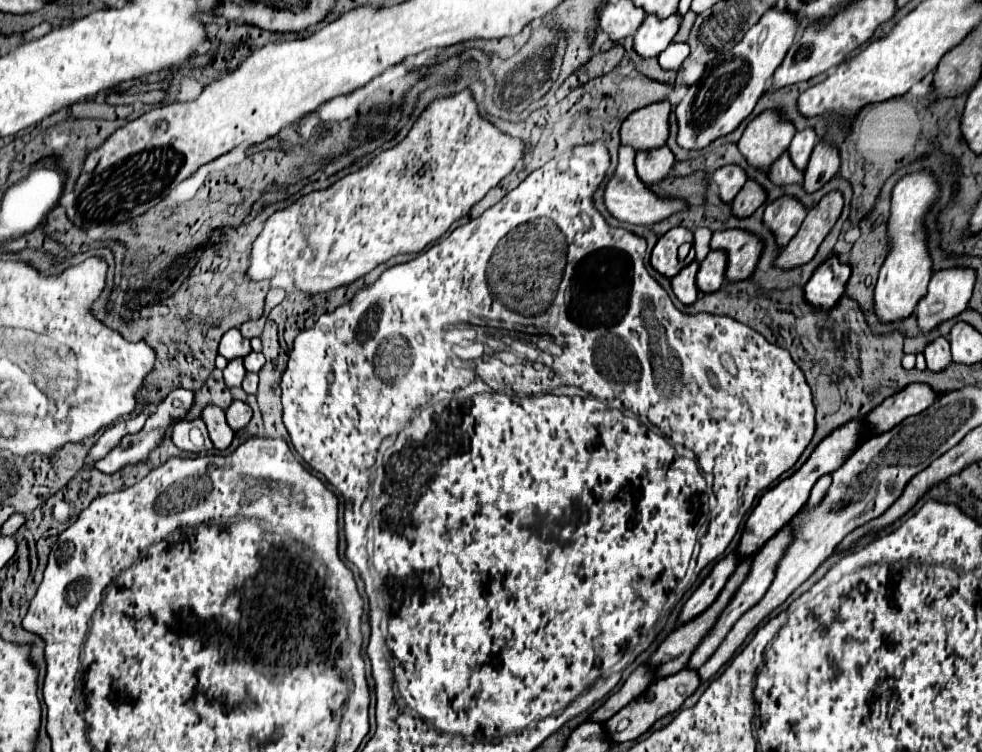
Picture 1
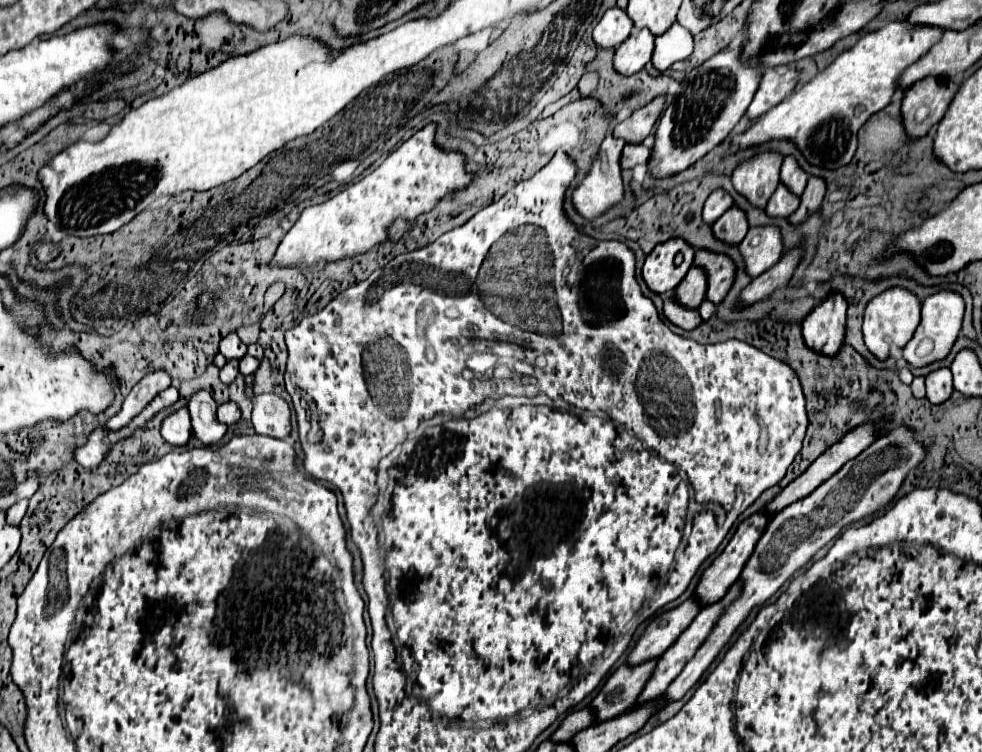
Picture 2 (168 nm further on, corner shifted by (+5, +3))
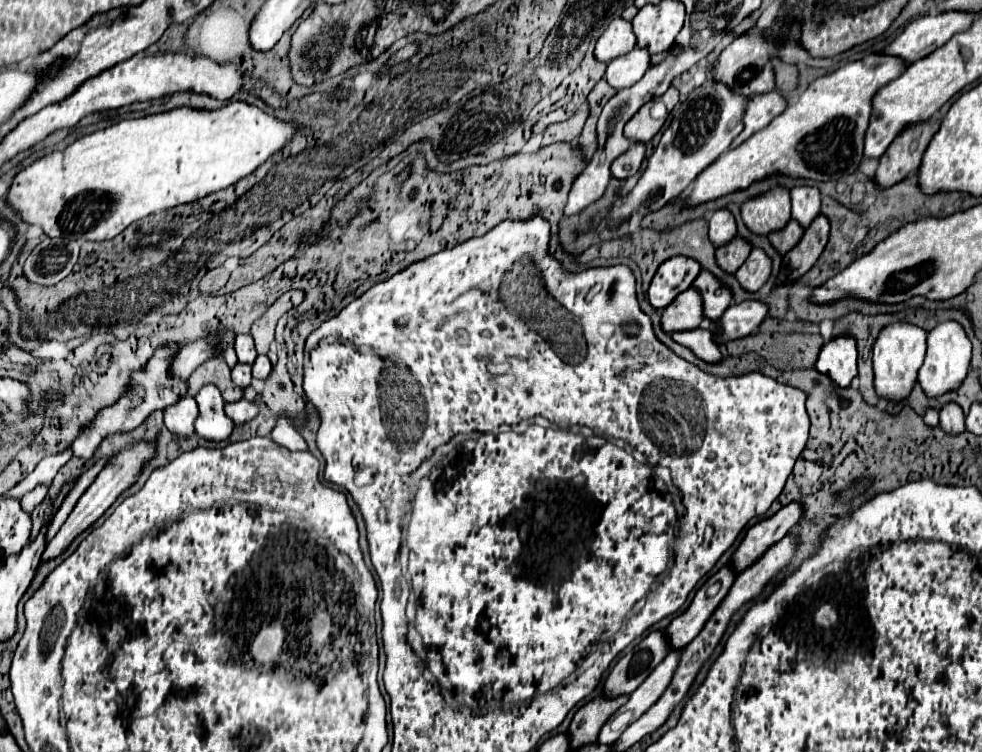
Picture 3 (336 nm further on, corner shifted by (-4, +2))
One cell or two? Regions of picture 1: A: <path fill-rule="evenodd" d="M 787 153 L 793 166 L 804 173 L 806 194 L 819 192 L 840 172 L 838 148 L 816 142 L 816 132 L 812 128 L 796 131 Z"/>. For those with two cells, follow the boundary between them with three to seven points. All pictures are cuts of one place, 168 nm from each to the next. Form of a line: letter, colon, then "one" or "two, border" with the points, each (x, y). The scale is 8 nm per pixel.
A: two, border (816, 142), (810, 152), (804, 173)

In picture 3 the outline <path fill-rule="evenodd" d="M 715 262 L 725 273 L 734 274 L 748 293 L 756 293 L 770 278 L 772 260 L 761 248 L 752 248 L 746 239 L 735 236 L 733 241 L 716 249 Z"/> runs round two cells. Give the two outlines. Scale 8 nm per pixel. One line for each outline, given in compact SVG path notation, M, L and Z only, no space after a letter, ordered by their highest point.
M735 236L733 241L716 249L715 262L718 268L723 269L725 273L734 274L737 273L737 270L745 263L751 251L752 246L746 239Z
M752 248L745 263L734 273L741 288L752 294L763 288L771 275L771 262L763 249Z

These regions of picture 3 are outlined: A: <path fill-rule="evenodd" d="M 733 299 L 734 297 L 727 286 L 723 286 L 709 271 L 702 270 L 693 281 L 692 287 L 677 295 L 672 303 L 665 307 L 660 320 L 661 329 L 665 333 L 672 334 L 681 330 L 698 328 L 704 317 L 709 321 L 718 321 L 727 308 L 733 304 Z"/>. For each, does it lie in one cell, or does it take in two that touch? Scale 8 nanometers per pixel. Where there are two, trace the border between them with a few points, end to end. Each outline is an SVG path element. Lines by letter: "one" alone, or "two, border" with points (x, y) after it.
A: two, border (692, 285), (700, 296), (702, 314), (704, 316)

